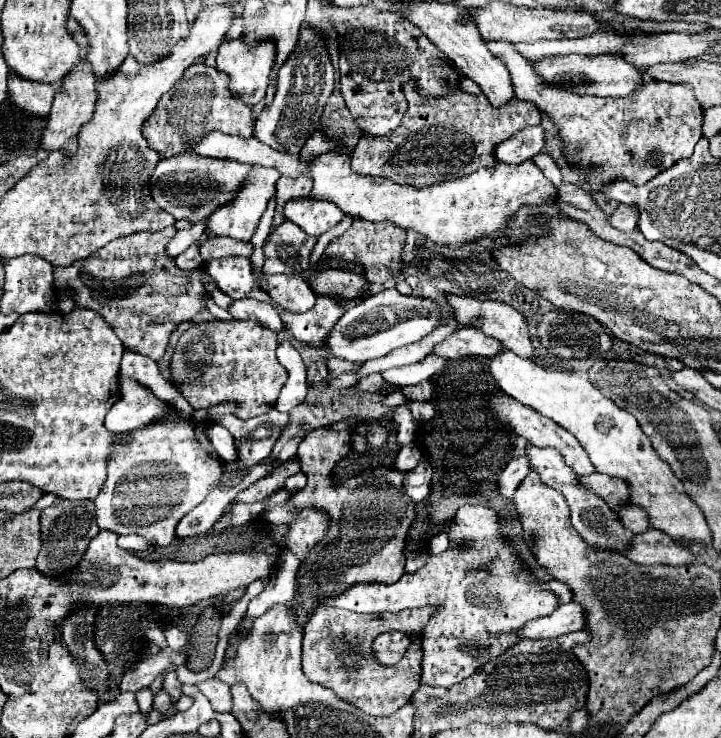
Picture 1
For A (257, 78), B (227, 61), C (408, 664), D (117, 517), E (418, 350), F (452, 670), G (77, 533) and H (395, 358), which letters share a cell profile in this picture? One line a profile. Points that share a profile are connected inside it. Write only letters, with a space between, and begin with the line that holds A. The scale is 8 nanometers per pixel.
A B
C
D
E H
F
G

